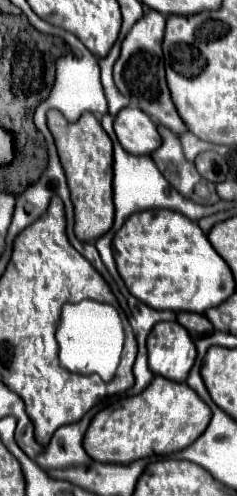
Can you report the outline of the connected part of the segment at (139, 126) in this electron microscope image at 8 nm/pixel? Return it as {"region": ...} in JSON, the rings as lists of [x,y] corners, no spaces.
{"region":[[[126,107],[116,115],[114,131],[120,145],[132,155],[150,155],[162,145],[156,123],[140,109]]]}

